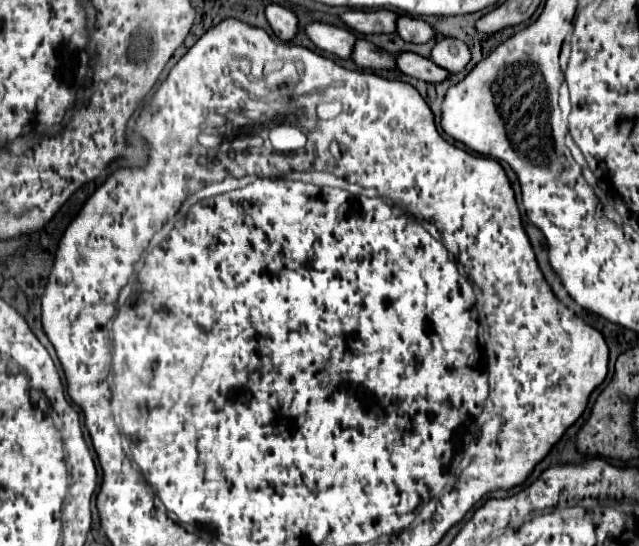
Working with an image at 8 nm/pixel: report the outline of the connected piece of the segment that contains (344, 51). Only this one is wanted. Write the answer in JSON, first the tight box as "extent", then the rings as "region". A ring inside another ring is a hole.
{"extent":[306,22,356,60],"region":[[[314,22],[314,24],[306,26],[306,34],[320,50],[324,50],[328,54],[334,54],[336,58],[348,60],[352,56],[356,36],[346,28]]]}

